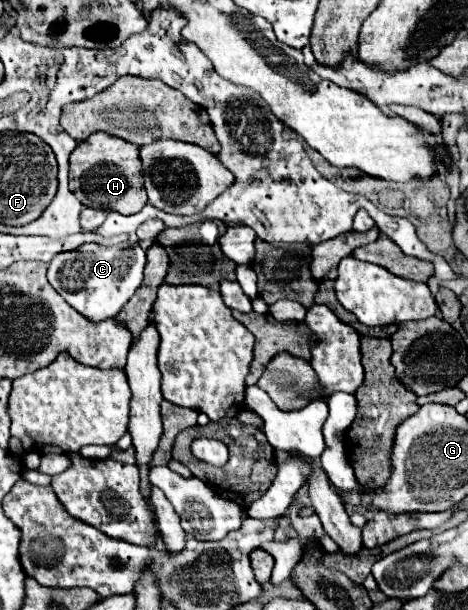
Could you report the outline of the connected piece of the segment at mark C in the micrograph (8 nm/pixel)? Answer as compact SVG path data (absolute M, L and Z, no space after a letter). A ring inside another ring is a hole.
M123 241L119 245L103 247L99 243L85 243L75 251L63 251L49 263L47 279L51 287L81 315L91 321L103 321L115 317L123 305L143 283L143 271L147 265L145 249L139 243Z

